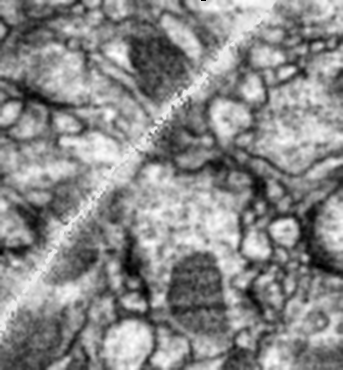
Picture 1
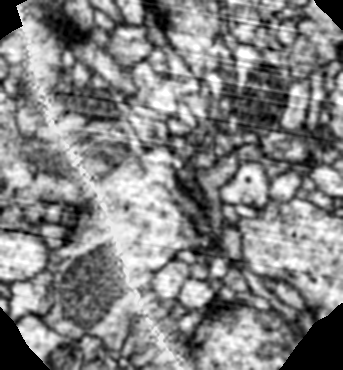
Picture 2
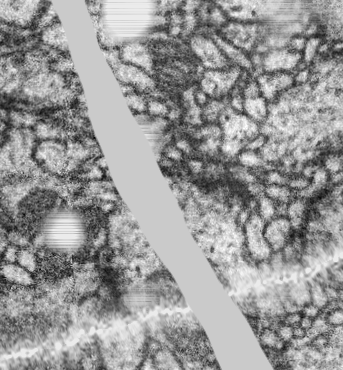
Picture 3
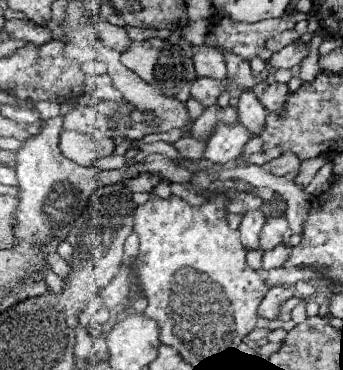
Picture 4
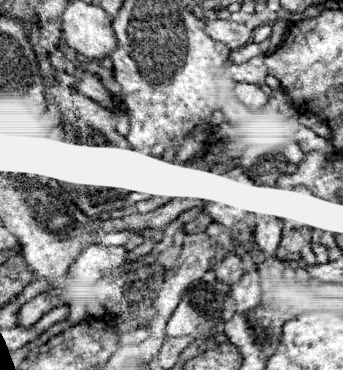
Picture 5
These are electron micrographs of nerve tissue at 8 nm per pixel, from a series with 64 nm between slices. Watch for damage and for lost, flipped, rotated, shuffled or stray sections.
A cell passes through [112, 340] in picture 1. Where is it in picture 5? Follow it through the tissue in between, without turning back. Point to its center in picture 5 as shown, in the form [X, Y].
[89, 28]

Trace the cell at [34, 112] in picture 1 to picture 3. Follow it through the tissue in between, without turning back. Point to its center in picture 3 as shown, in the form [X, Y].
[32, 198]

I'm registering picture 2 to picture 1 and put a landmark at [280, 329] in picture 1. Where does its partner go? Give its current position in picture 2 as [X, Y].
[122, 365]

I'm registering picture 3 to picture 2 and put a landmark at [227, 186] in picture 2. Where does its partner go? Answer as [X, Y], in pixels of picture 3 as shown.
[223, 140]

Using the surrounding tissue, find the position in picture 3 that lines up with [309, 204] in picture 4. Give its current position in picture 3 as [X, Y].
[307, 205]

